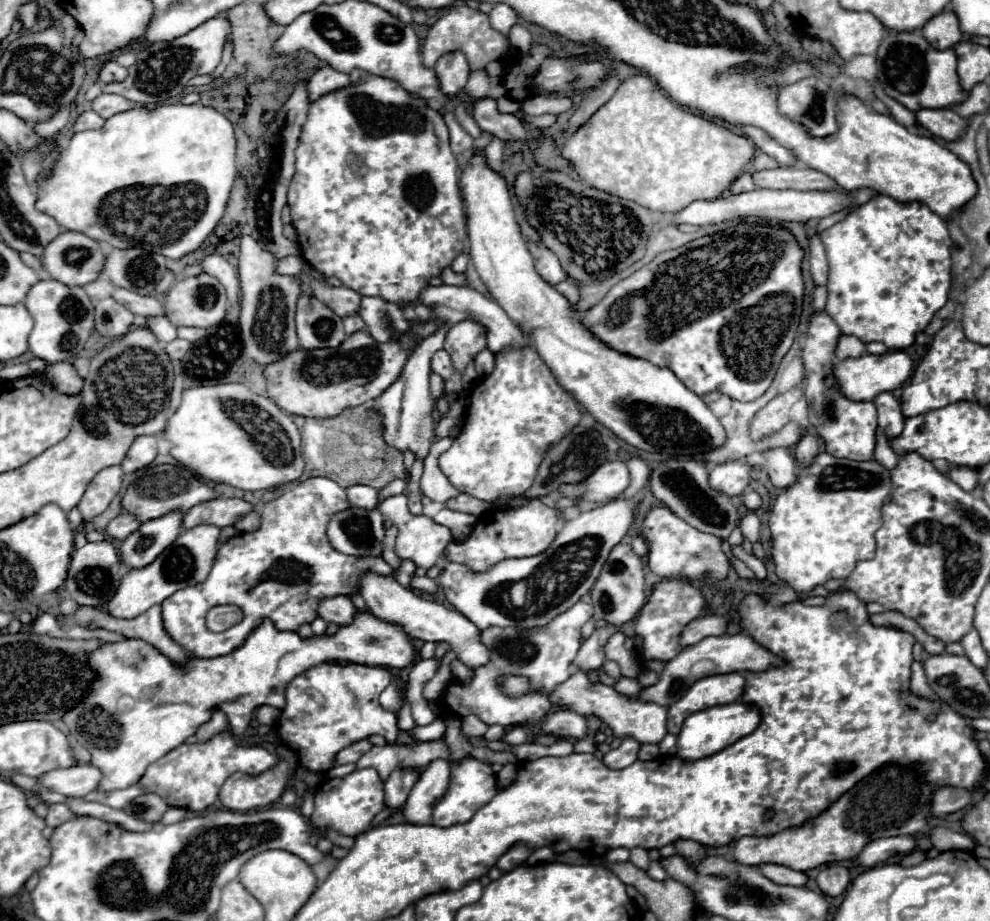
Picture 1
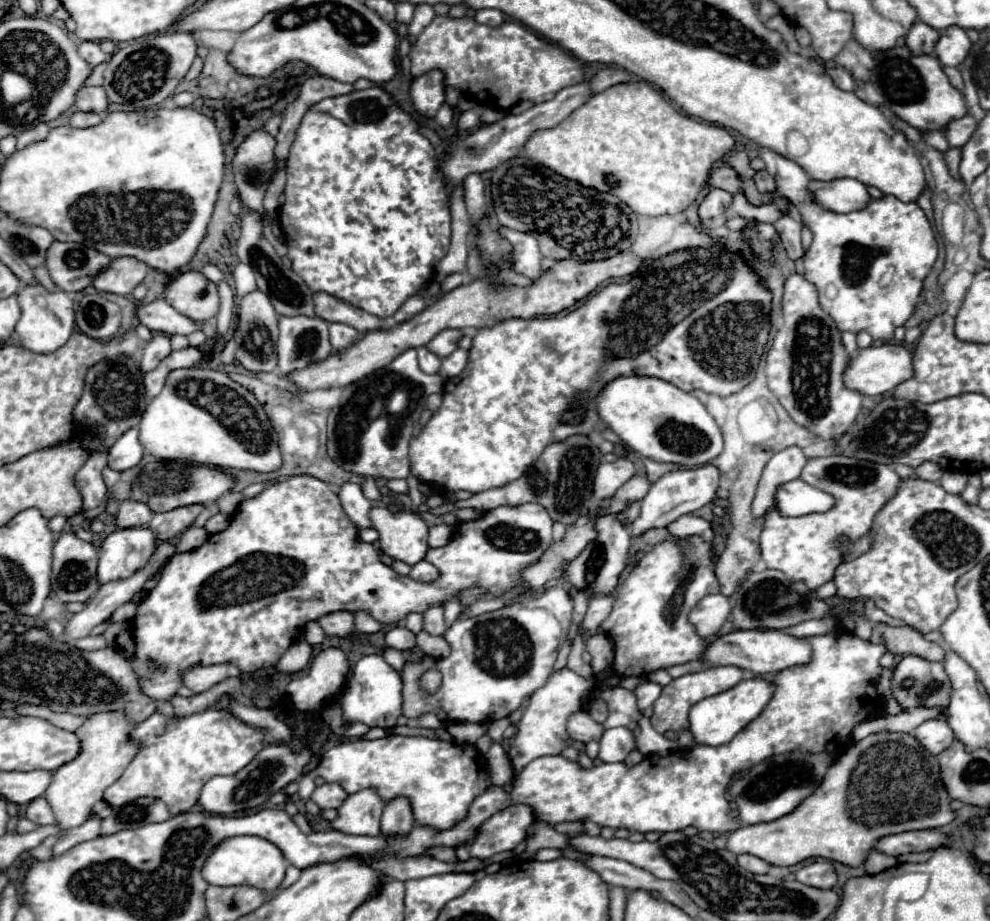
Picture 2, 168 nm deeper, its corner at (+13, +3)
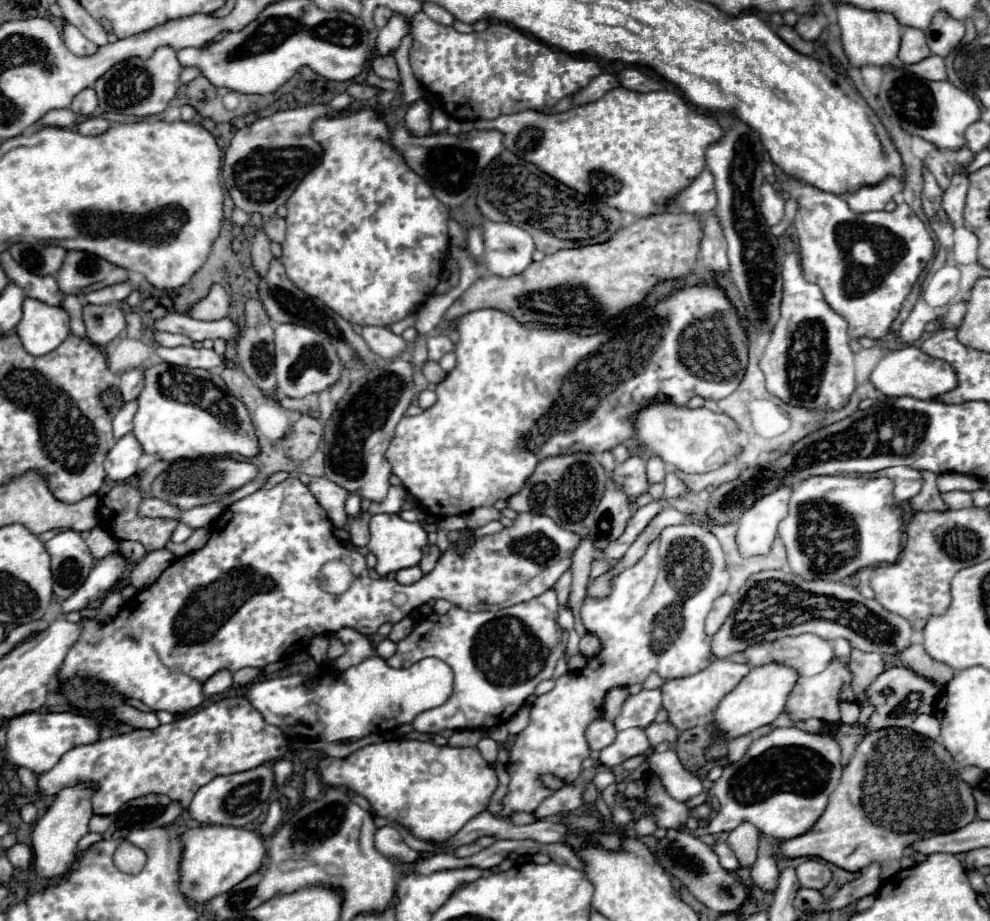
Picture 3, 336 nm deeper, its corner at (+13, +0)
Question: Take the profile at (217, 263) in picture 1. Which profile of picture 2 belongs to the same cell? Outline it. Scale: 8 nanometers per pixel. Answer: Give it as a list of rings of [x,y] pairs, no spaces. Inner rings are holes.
[[[227,282],[219,284],[219,296],[221,296],[221,308],[217,314],[217,332],[225,334],[231,328],[233,316],[235,316],[235,292]]]

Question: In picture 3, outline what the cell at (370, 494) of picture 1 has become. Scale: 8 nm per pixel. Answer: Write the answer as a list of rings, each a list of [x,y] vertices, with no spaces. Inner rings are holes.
[[[361,517],[353,519],[349,525],[349,533],[351,533],[351,541],[355,547],[365,547],[369,543],[369,525],[365,519]]]

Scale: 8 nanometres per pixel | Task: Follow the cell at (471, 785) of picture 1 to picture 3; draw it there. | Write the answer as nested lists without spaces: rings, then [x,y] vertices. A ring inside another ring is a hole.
[[[393,739],[377,745],[367,745],[343,759],[323,757],[319,759],[317,771],[323,787],[341,787],[345,791],[355,791],[373,805],[377,815],[383,815],[389,821],[407,827],[415,837],[433,843],[443,843],[459,833],[463,825],[471,821],[471,817],[477,817],[481,811],[485,811],[493,791],[497,789],[495,769],[481,757],[477,747],[439,747],[433,743],[409,739]]]

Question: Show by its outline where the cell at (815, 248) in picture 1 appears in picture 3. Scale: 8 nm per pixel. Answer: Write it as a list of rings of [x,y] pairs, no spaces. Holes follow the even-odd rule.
[[[763,183],[759,207],[761,207],[763,217],[767,219],[767,225],[777,225],[785,217],[785,201],[775,195],[773,185],[769,185],[769,183]]]

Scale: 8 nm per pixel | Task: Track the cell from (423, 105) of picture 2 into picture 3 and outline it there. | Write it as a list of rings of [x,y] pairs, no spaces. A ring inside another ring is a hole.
[[[417,99],[413,105],[409,105],[409,111],[405,115],[405,125],[411,129],[411,133],[429,133],[431,131],[431,105],[425,99]]]

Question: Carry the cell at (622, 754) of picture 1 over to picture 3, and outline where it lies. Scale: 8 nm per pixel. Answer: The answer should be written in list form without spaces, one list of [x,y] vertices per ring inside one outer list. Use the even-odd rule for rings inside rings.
[[[625,729],[617,733],[617,739],[605,747],[599,755],[599,761],[603,765],[615,767],[621,765],[625,759],[635,757],[635,755],[645,755],[651,749],[643,729]]]

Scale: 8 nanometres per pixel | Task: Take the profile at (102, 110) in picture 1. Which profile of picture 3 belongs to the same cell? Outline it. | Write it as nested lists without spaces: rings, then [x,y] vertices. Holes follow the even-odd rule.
[[[83,89],[73,99],[71,109],[79,115],[93,115],[97,111],[97,93],[95,93],[95,89]]]

